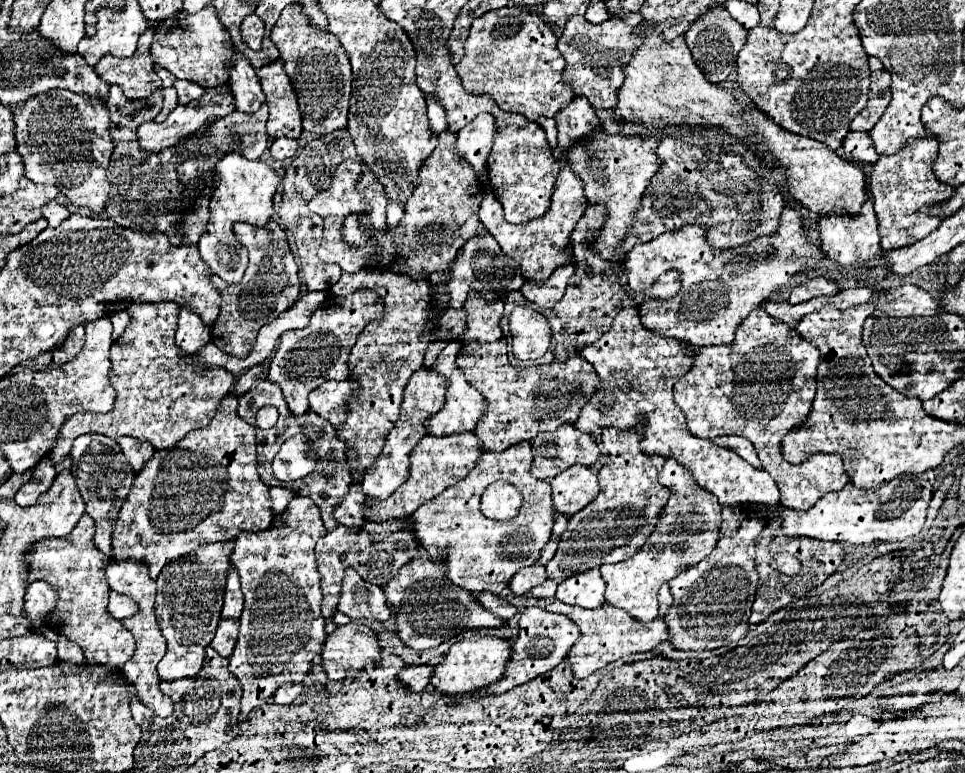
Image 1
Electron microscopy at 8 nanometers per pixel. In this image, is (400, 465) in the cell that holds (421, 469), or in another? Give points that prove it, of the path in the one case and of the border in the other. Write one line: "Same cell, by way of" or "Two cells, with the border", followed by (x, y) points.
Two cells, with the border (367, 497), (384, 501), (399, 489), (408, 480), (410, 475), (410, 454), (420, 443), (420, 440), (424, 436), (429, 435)

